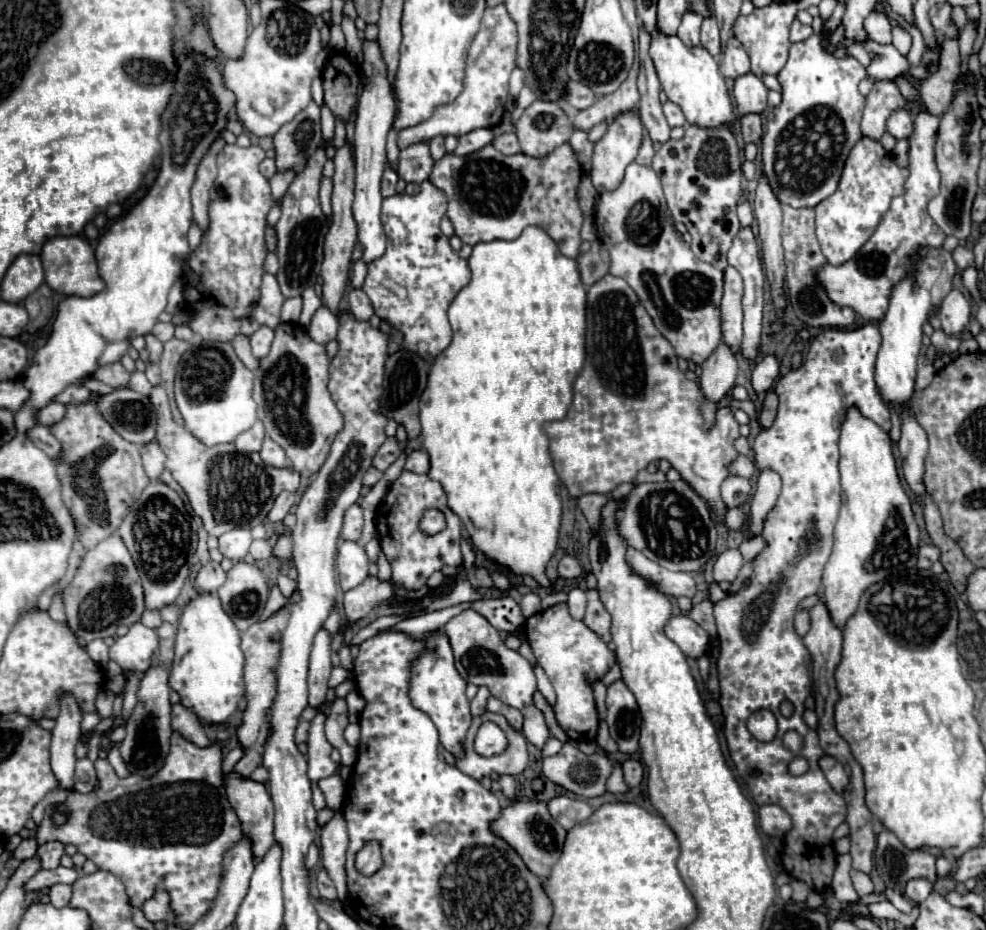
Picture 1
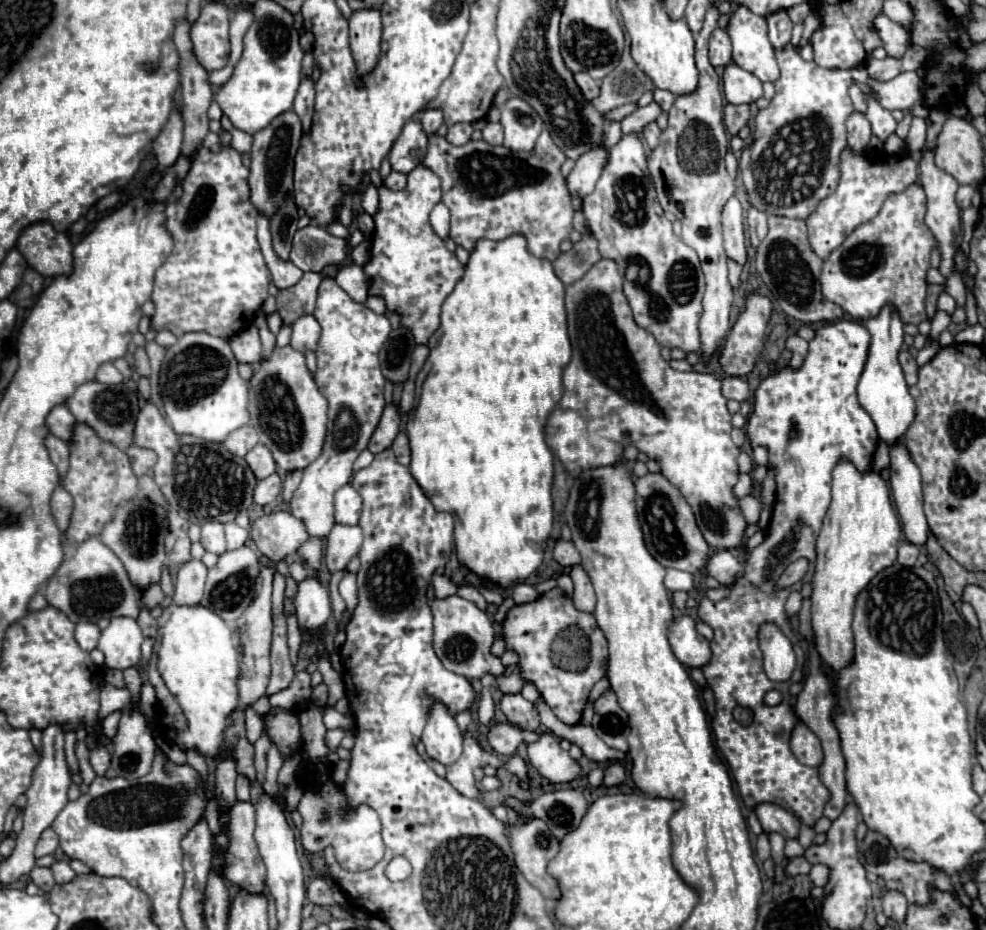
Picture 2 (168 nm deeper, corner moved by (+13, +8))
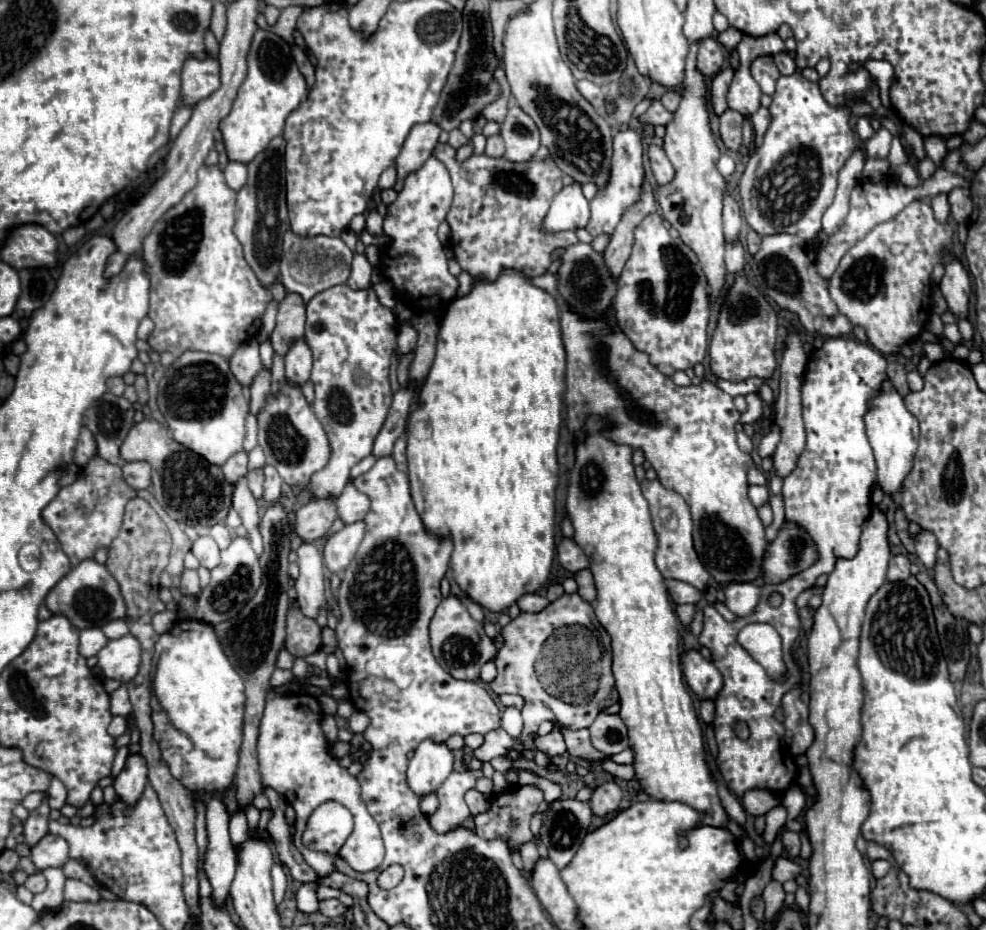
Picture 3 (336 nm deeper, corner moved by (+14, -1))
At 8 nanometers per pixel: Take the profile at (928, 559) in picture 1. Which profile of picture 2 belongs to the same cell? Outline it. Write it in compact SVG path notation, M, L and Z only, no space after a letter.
M902 542L902 544L898 546L898 560L896 560L896 562L898 562L900 566L914 566L918 554L920 554L918 546L914 546L914 544L910 544L910 542Z

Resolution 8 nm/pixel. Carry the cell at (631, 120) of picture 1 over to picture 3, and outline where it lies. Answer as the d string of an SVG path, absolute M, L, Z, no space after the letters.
M581 183L563 187L553 199L551 209L543 221L545 231L567 231L585 227L589 221L589 201L581 191Z

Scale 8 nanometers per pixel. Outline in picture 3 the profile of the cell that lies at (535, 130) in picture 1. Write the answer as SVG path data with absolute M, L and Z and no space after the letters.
M511 107L503 125L501 137L505 141L505 159L529 161L539 149L539 129L533 119L519 107Z

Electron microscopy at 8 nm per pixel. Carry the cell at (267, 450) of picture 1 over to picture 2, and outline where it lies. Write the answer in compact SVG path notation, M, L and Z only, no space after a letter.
M262 444L254 446L254 450L250 450L250 454L246 454L246 462L248 462L250 470L254 472L256 480L262 480L276 470L270 450L266 450L266 446L262 446Z

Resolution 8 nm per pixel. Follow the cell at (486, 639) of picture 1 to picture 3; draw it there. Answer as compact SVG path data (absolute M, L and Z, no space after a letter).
M445 597L437 611L435 617L429 625L429 633L431 633L431 647L433 647L433 655L437 659L437 663L455 679L463 679L463 681L477 681L479 679L479 669L483 663L487 663L489 659L495 657L497 649L495 643L485 635L481 623L477 623L469 611L463 607L463 603L457 597Z

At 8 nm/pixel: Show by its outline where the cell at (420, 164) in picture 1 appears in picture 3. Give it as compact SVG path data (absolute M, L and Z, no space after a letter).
M421 123L409 131L401 153L395 159L395 165L397 165L395 191L401 191L405 177L409 173L421 169L423 163L427 161L427 157L431 157L433 147L437 145L439 133L441 133L441 129L435 123Z

